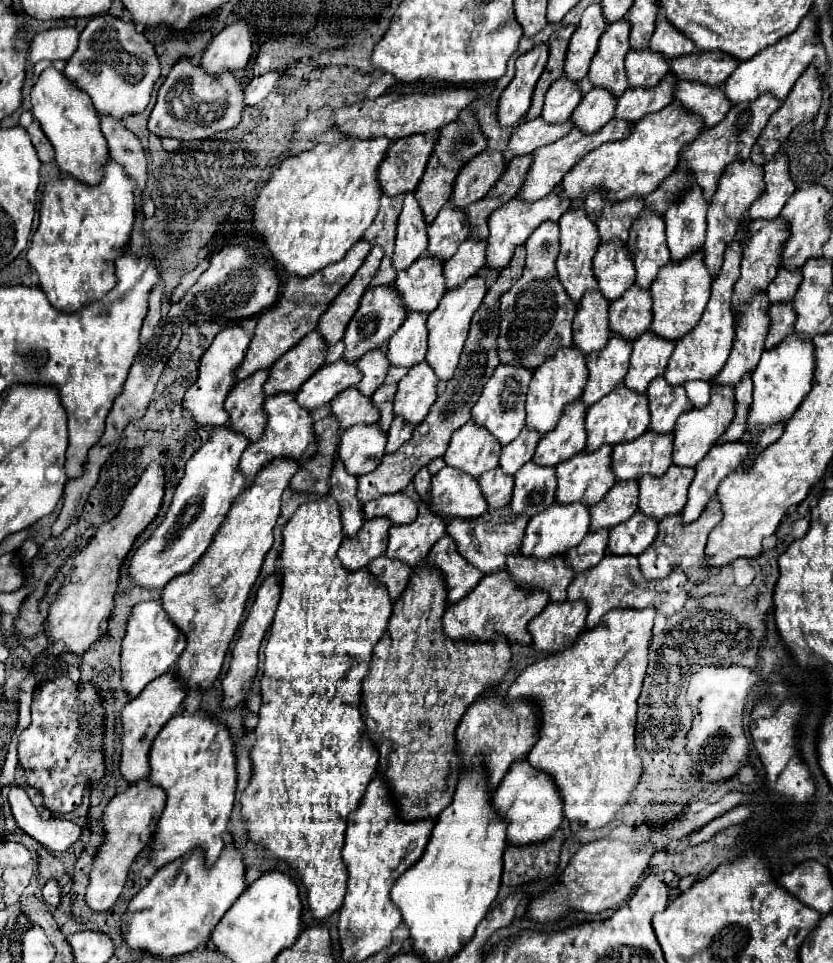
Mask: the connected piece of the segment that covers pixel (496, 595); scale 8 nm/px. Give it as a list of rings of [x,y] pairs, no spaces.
[[[500,570],[498,574],[492,574],[490,578],[482,578],[480,584],[460,602],[450,606],[442,618],[444,634],[452,640],[478,640],[488,642],[496,636],[504,636],[510,642],[518,642],[522,646],[530,644],[530,634],[526,630],[528,622],[538,616],[548,604],[548,594],[544,592],[526,592],[520,590],[506,570]]]

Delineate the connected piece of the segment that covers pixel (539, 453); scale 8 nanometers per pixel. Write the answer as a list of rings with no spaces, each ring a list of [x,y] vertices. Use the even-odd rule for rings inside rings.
[[[578,400],[566,406],[556,430],[552,434],[546,434],[546,438],[540,438],[532,462],[544,468],[556,468],[562,460],[570,460],[582,452],[586,444],[584,414],[586,406],[582,406]]]

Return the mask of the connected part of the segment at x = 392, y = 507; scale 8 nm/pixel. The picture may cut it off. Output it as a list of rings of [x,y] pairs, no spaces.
[[[402,494],[382,496],[378,498],[378,502],[364,504],[364,520],[372,520],[378,516],[388,518],[394,526],[404,526],[416,520],[418,504],[412,498]]]

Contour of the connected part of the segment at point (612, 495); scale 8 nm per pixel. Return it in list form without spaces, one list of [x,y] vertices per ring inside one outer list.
[[[638,482],[612,486],[602,502],[590,508],[590,530],[610,530],[626,522],[638,510]]]

